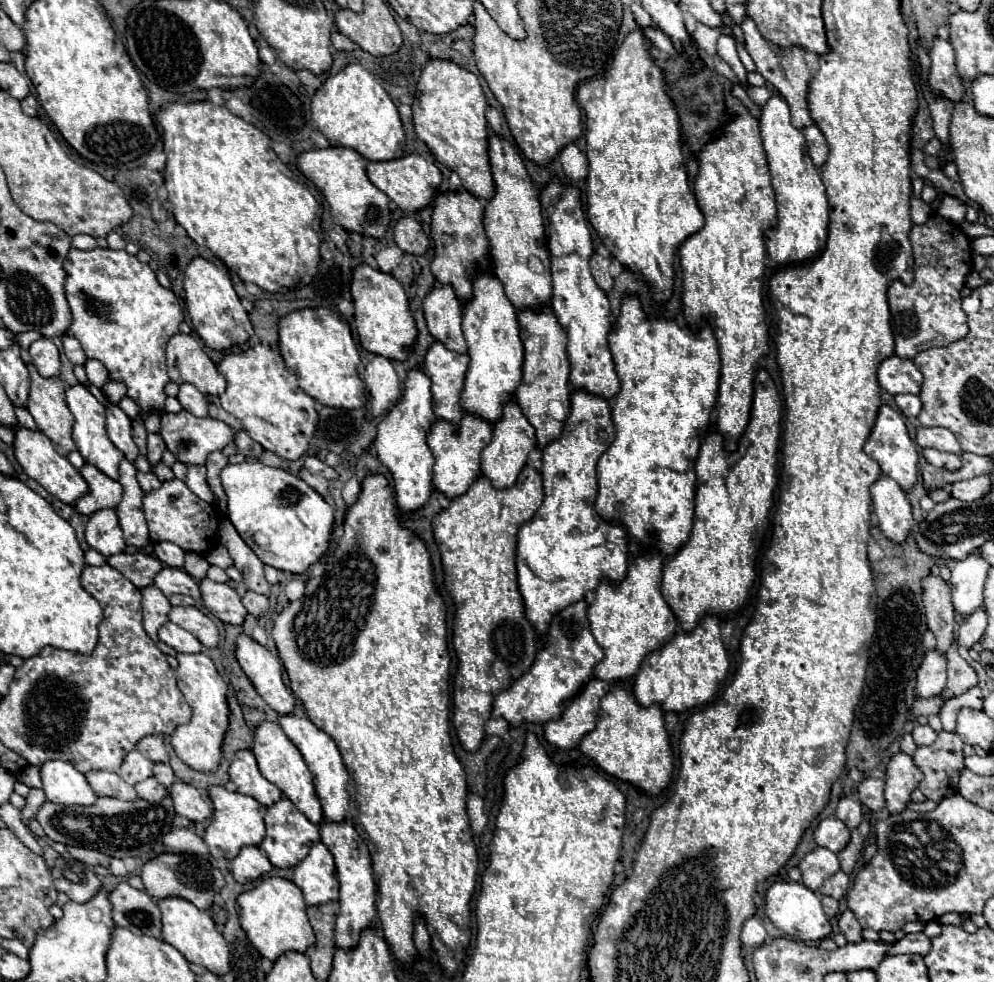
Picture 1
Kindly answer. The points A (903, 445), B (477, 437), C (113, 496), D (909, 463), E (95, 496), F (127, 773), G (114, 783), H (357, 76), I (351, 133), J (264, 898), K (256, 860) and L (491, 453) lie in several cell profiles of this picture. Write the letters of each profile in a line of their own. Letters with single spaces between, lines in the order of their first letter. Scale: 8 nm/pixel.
A D
B
C E
F
G
H I
J
K
L

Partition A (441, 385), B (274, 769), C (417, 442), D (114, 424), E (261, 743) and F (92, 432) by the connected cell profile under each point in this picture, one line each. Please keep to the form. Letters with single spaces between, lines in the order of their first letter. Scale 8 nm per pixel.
A
B E
C
D
F

